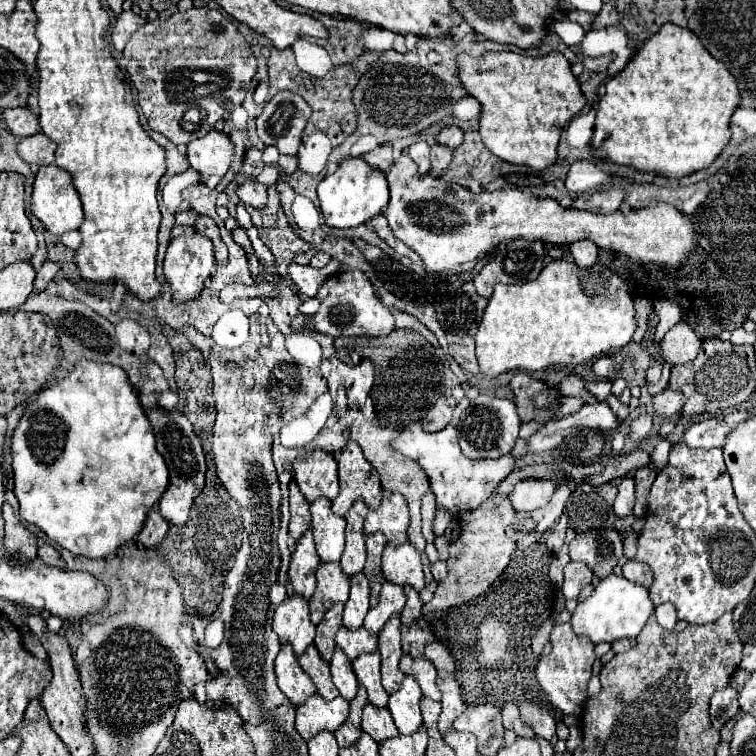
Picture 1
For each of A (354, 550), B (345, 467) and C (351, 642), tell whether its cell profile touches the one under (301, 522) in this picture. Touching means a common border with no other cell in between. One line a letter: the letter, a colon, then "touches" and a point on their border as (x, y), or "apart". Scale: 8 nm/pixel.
A: apart
B: apart
C: apart

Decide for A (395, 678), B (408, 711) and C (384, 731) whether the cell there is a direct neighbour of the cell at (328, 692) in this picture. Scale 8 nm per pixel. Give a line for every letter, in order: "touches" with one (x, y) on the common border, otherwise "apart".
A: apart
B: apart
C: apart

